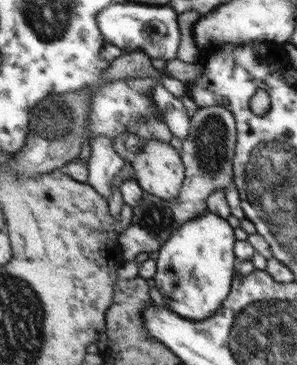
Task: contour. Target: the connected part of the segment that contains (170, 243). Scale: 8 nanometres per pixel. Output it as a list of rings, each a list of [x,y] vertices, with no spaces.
[[[209,210],[173,232],[173,236],[170,236],[166,244],[162,245],[161,251],[155,253],[157,272],[153,278],[171,312],[185,320],[202,321],[215,315],[221,309],[222,304],[229,297],[230,284],[232,284],[232,276],[234,276],[234,268],[232,268],[234,260],[236,260],[236,256],[232,252],[234,242],[236,242],[236,238],[234,238],[232,226],[226,222],[226,219]]]

